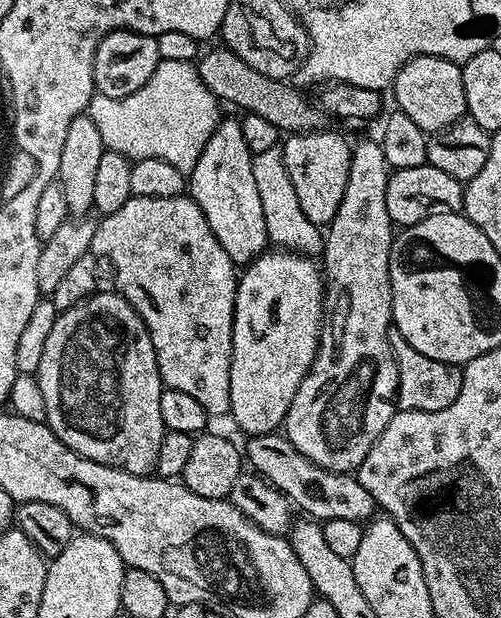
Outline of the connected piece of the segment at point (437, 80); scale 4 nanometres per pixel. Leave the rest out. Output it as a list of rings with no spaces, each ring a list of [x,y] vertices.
[[[415,56],[406,62],[392,80],[391,92],[398,111],[429,134],[465,119],[468,111],[466,92],[462,90],[462,67],[441,56]]]

